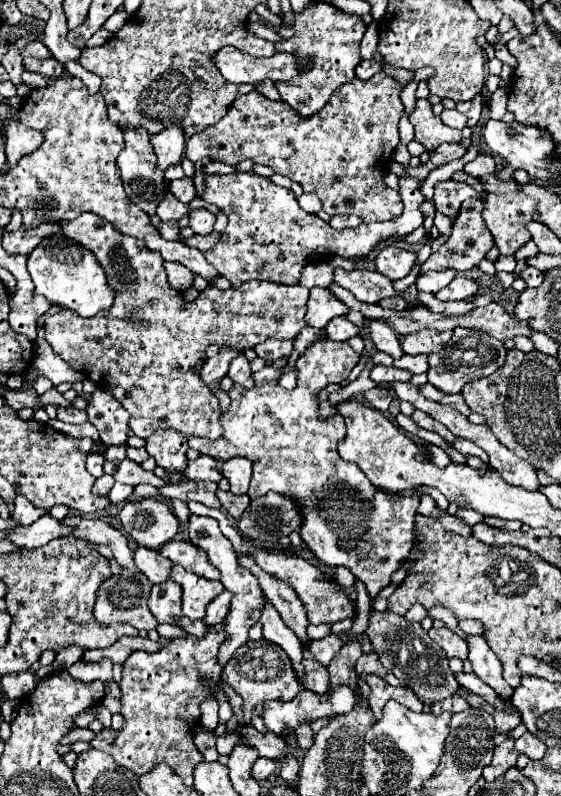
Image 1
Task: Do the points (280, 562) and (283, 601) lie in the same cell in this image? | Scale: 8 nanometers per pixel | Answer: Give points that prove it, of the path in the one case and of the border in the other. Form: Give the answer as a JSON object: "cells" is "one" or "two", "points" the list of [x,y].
{"cells":"two","points":[[261,569],[268,573],[269,576],[285,581],[285,584],[288,584],[289,588],[296,592],[301,604],[303,604]]}

